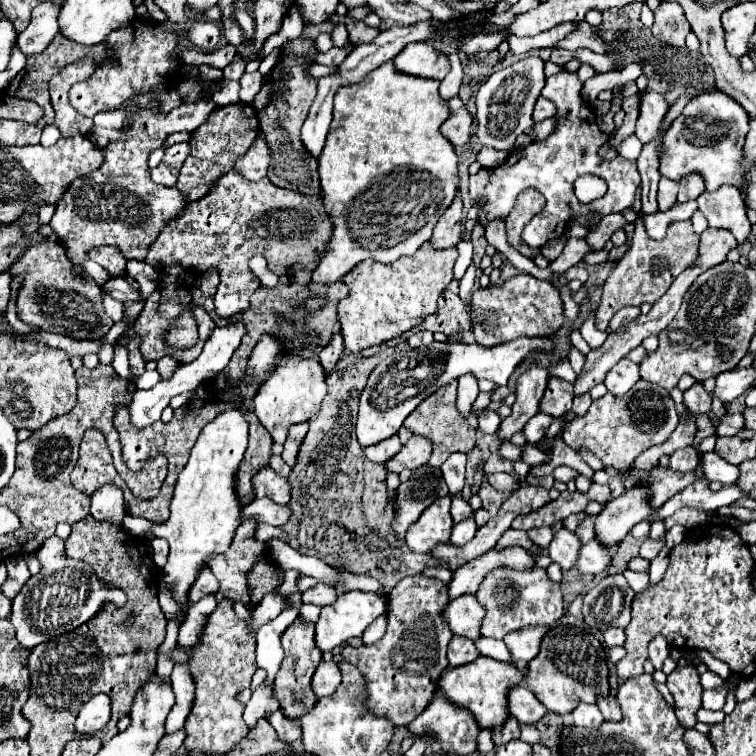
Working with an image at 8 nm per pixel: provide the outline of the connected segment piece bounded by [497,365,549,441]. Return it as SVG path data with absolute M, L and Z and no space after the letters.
M533 365L525 375L519 377L519 383L517 383L517 403L513 405L513 413L511 417L503 419L497 435L501 439L511 439L513 433L521 431L527 421L539 413L539 403L543 399L543 393L547 389L547 381L549 381L549 373L547 369L539 367L539 365Z

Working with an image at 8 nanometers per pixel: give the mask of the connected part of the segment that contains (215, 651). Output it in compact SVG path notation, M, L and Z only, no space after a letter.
M223 599L217 605L217 609L207 621L201 643L191 653L175 647L173 663L189 663L197 685L195 703L185 725L187 751L203 751L219 755L231 751L249 731L247 723L243 721L243 705L235 699L235 695L251 685L251 677L257 669L255 633L249 629L247 621L235 615L233 601Z

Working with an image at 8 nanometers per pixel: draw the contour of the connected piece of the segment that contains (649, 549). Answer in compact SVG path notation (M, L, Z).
M650 537L644 540L640 546L639 556L652 561L665 546L666 539L663 538L659 541L653 540Z

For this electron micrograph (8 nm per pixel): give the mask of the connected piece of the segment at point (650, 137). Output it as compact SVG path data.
M653 91L643 93L643 111L637 119L637 131L635 131L635 135L643 145L663 137L663 119L667 115L667 109L669 103L665 101L663 95Z

